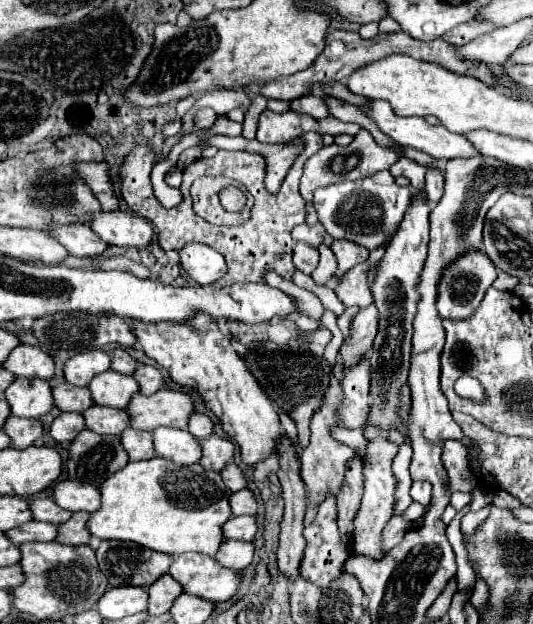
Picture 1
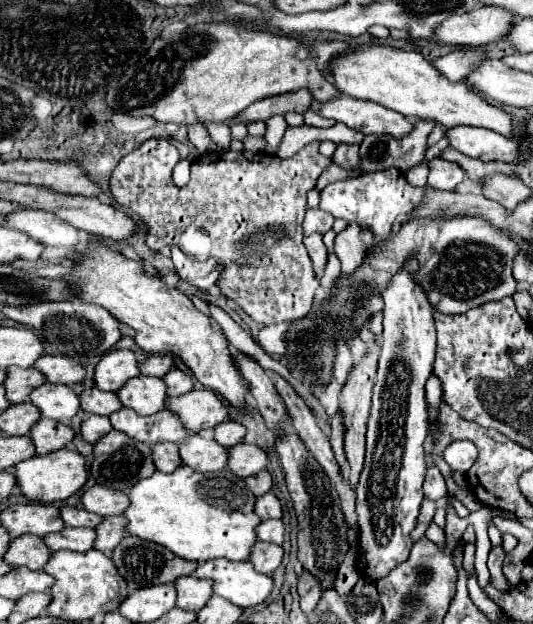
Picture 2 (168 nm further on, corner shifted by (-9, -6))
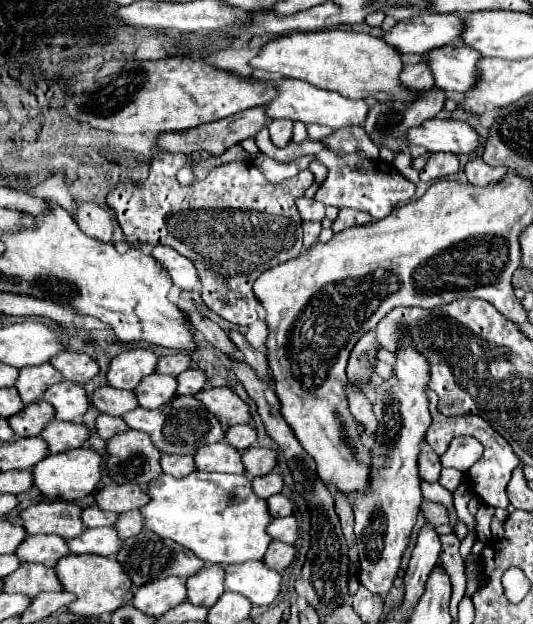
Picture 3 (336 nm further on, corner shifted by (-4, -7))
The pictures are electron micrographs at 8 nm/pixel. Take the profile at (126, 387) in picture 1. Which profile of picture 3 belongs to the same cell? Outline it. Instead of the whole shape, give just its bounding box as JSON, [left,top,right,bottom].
[134,373,178,409]

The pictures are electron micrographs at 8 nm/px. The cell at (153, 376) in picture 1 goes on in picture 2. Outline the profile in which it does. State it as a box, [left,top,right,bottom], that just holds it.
[163,370,195,396]

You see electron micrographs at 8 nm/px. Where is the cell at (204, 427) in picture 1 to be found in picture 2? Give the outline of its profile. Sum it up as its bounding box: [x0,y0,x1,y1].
[213,420,245,448]

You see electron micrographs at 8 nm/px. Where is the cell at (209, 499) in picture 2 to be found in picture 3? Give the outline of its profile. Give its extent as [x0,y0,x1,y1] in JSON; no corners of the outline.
[140,473,272,565]

